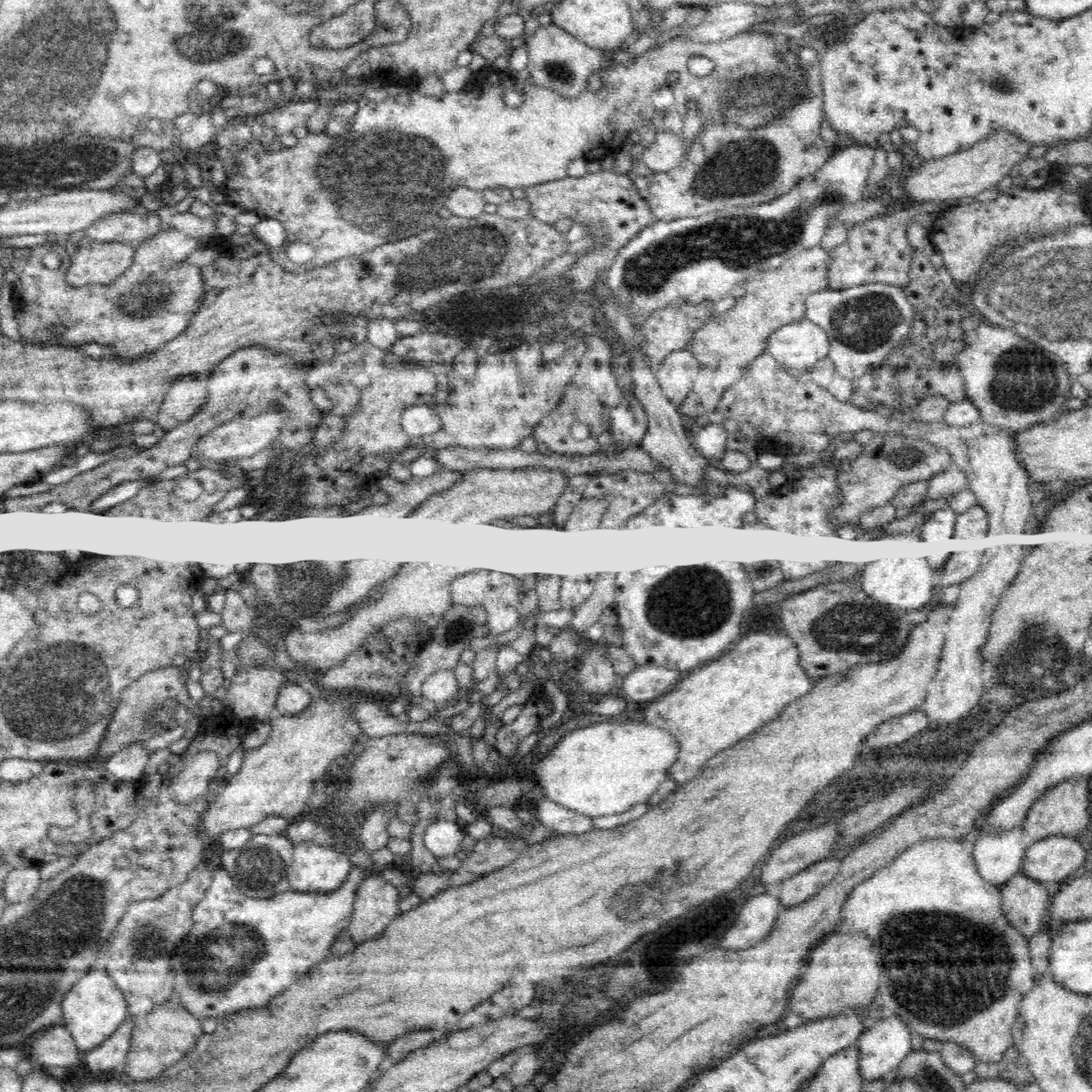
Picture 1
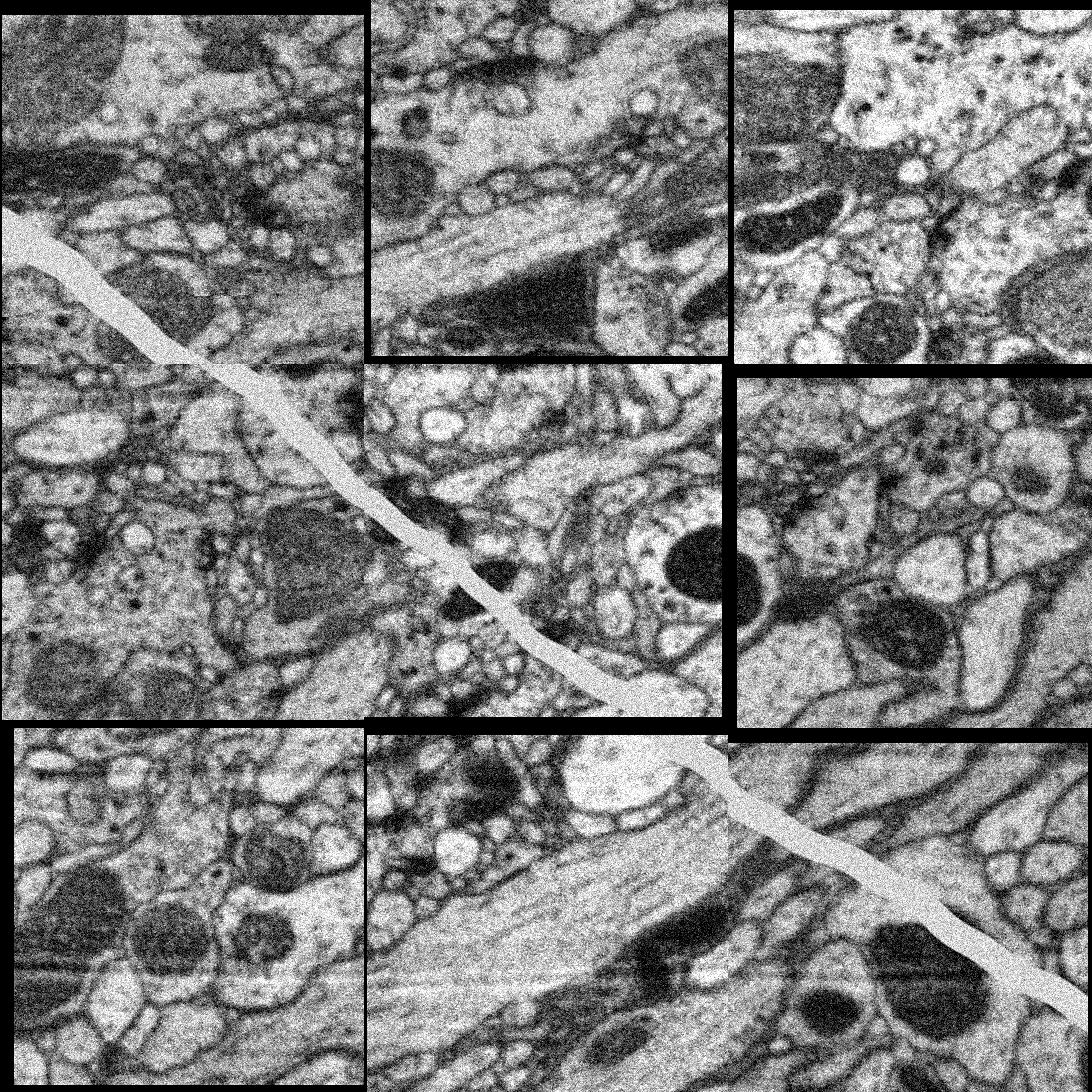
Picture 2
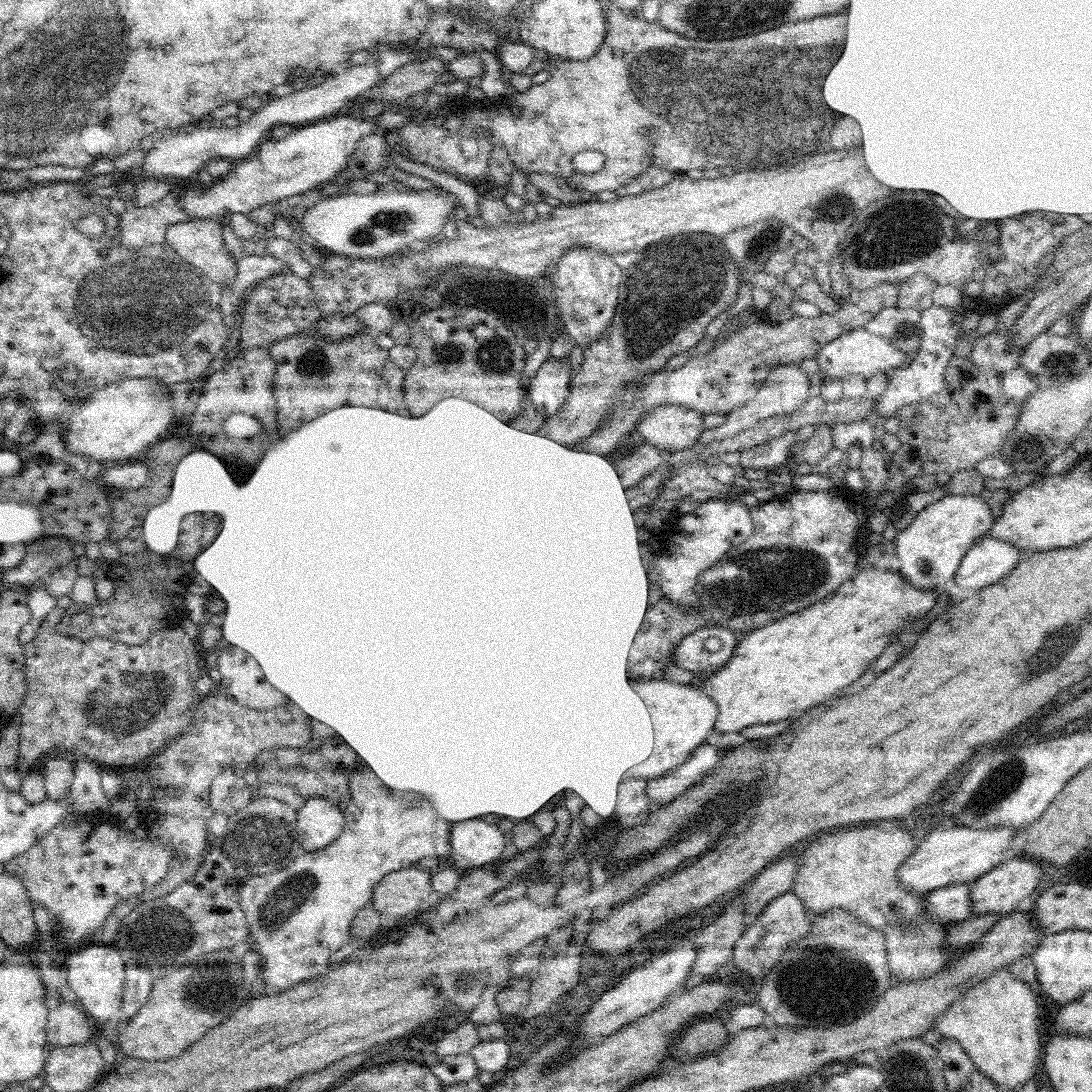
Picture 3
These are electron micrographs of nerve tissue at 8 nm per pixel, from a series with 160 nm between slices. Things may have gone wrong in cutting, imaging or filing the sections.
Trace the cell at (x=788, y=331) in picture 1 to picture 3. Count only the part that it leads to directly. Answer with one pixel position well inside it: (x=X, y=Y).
(x=859, y=352)

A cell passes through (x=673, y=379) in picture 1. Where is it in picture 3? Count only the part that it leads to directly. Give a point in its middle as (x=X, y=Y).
(x=674, y=428)

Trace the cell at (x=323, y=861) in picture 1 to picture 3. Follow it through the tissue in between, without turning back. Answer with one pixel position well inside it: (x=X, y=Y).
(x=320, y=821)

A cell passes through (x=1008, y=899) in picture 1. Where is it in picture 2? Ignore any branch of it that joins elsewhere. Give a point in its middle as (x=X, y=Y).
(x=1025, y=905)

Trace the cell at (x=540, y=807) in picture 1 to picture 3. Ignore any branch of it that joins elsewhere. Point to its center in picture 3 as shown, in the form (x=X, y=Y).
(x=629, y=799)

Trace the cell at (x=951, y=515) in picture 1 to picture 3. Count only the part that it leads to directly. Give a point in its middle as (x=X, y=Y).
(x=989, y=561)

